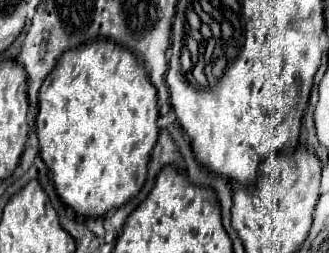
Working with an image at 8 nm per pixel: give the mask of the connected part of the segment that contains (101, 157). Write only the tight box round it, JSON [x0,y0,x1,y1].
[36,39,158,217]

